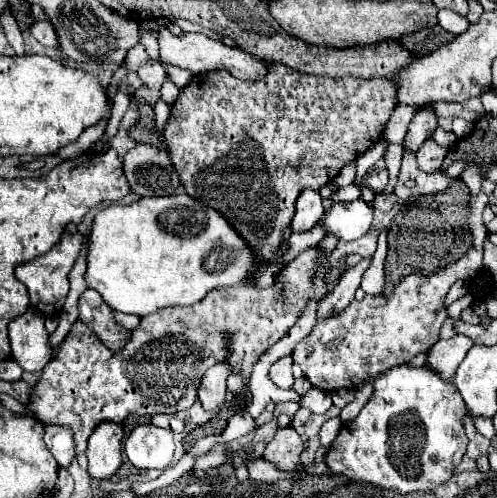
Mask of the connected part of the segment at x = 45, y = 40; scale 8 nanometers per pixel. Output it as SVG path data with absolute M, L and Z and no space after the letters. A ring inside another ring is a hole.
M43 20L43 22L37 22L31 26L29 30L37 42L41 42L43 46L57 46L57 38L53 36L53 26L49 26L49 20Z

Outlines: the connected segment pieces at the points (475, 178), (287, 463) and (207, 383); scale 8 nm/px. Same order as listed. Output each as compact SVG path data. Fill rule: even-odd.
M471 164L469 168L465 168L465 172L461 174L461 180L469 186L471 198L475 198L477 196L477 190L481 190L481 174L479 174L479 168L475 164Z
M289 426L289 428L279 428L273 442L265 448L263 458L273 462L277 468L294 473L293 480L300 477L295 473L295 466L299 464L299 454L303 450L303 440L301 436Z
M217 364L205 372L205 378L199 386L199 402L205 410L219 408L227 398L227 376L229 368L225 364Z

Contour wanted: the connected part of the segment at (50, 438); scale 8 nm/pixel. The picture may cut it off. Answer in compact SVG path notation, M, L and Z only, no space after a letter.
M47 425L45 428L45 444L53 458L59 462L59 466L69 466L69 462L75 456L75 442L73 432L67 426Z

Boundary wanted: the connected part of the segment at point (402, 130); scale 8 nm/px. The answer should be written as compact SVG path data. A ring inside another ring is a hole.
M399 104L393 112L393 116L389 118L389 124L385 128L385 140L391 144L403 144L405 142L405 134L407 134L407 126L413 118L413 112L417 110L417 106L403 106Z

